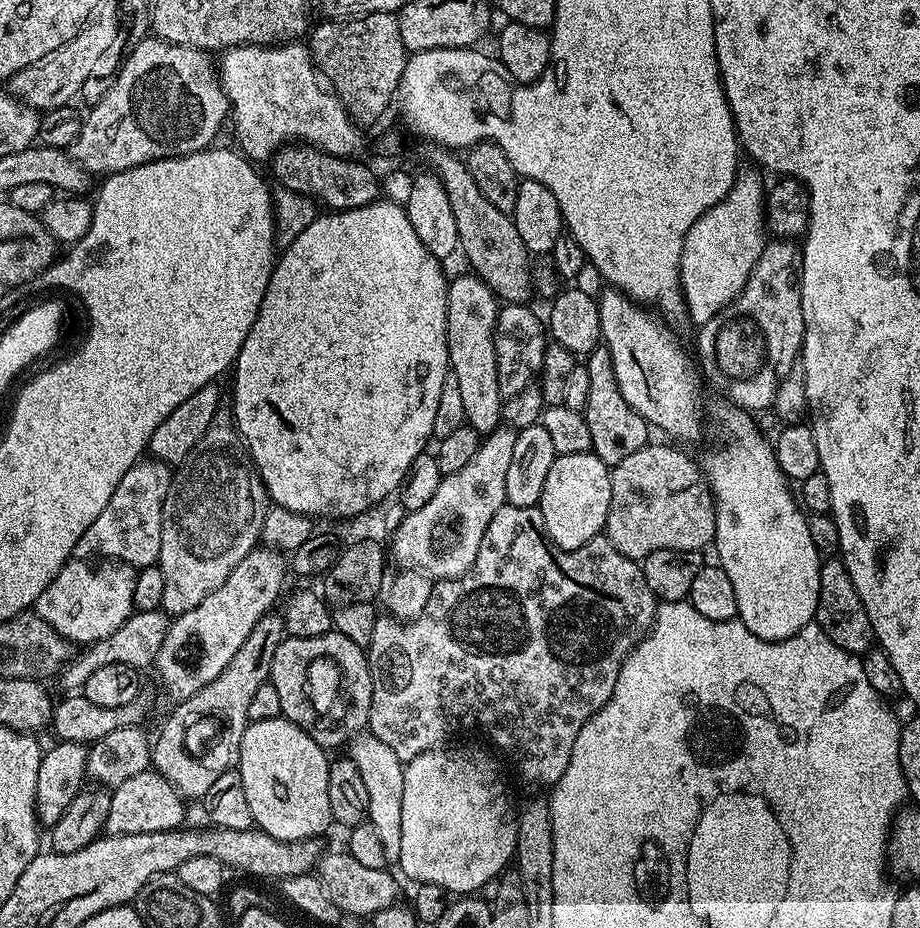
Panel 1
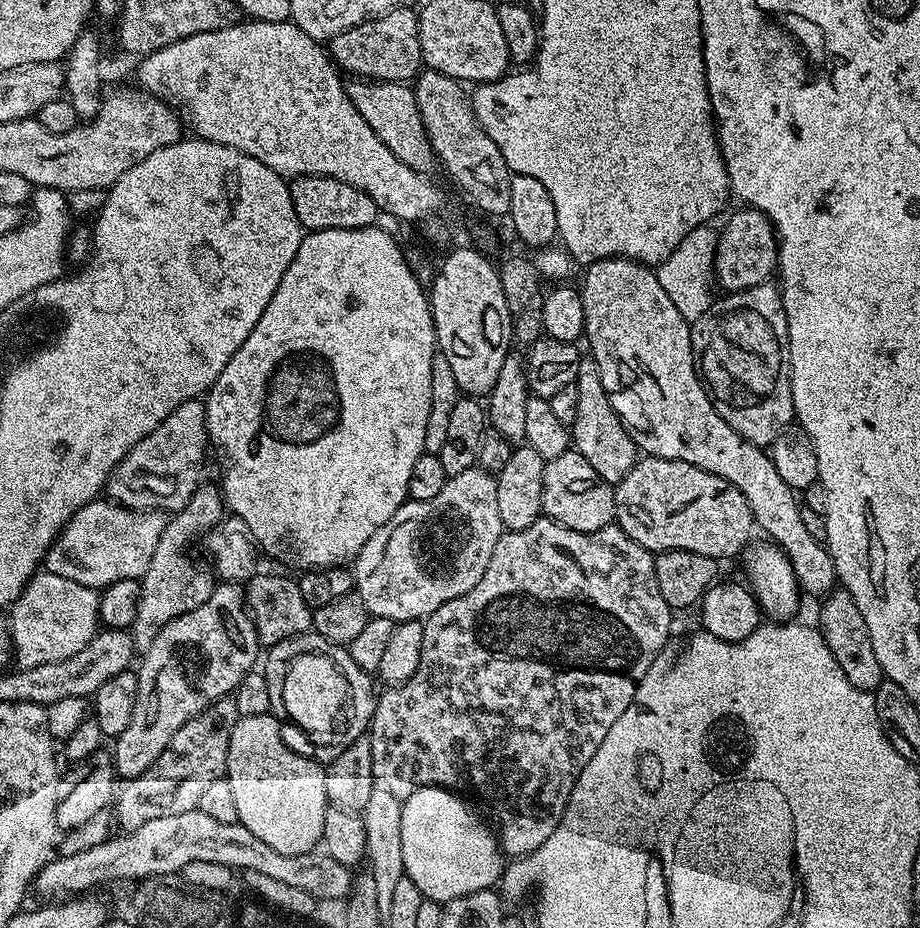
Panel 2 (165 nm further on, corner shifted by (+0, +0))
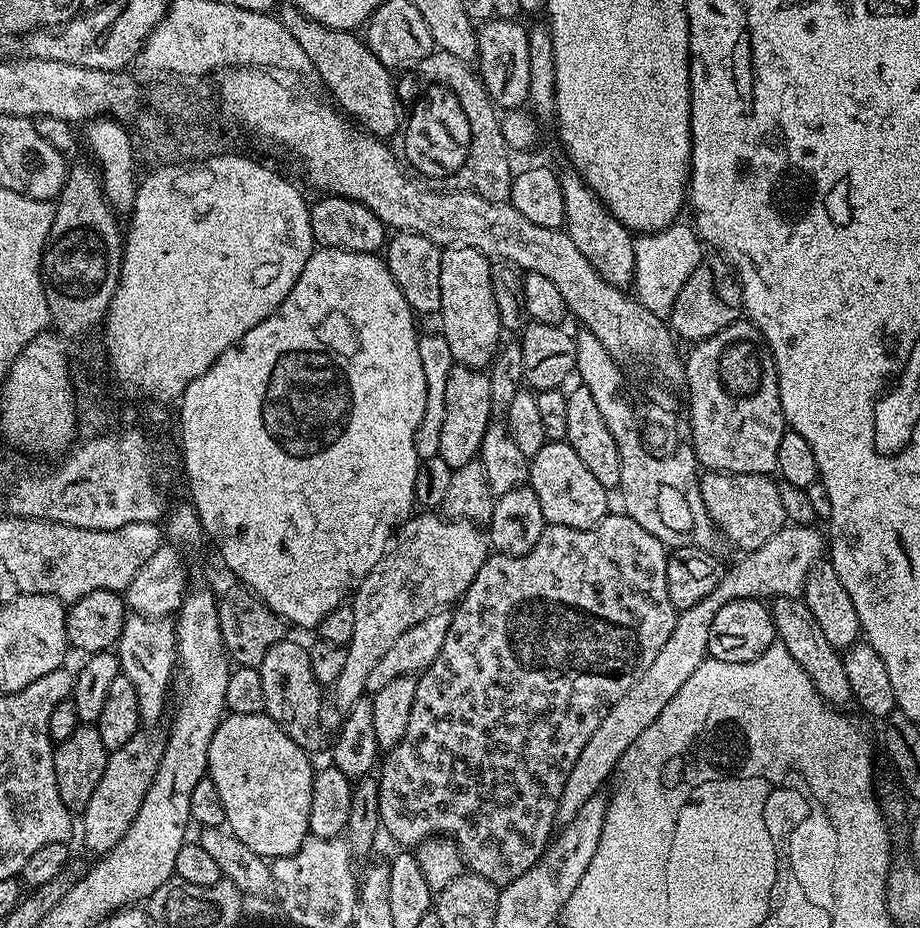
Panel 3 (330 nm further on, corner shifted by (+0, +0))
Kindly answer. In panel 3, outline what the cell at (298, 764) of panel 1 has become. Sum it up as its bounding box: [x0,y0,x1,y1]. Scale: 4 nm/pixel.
[207,714,314,858]

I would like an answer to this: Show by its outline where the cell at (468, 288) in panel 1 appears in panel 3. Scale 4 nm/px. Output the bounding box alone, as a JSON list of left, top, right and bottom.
[439,248,502,369]

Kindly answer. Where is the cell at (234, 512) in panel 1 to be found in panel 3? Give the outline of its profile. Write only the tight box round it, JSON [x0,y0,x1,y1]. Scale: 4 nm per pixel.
[114,615,176,725]

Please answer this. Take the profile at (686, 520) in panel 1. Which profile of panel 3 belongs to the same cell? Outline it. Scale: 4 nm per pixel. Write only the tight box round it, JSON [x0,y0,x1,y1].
[700,471,786,550]

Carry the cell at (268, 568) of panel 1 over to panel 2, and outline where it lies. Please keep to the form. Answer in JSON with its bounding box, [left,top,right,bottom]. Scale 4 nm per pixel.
[113,582,262,780]

